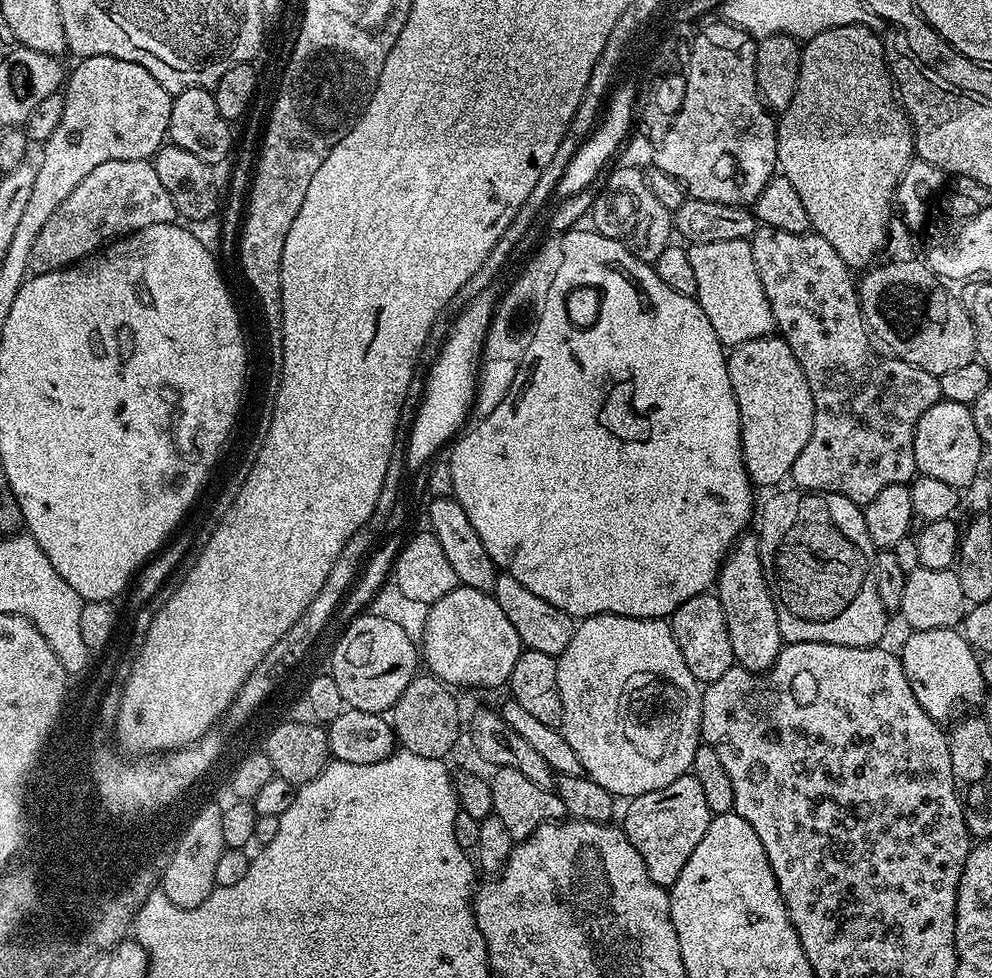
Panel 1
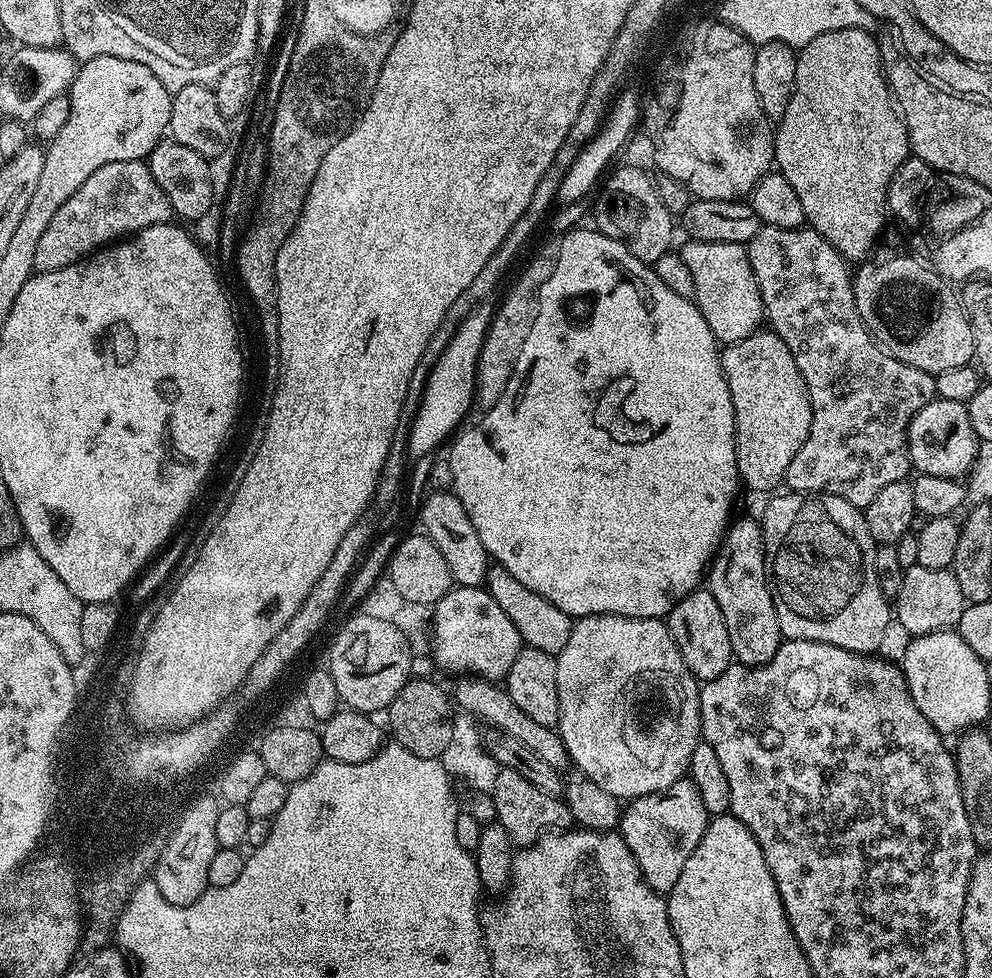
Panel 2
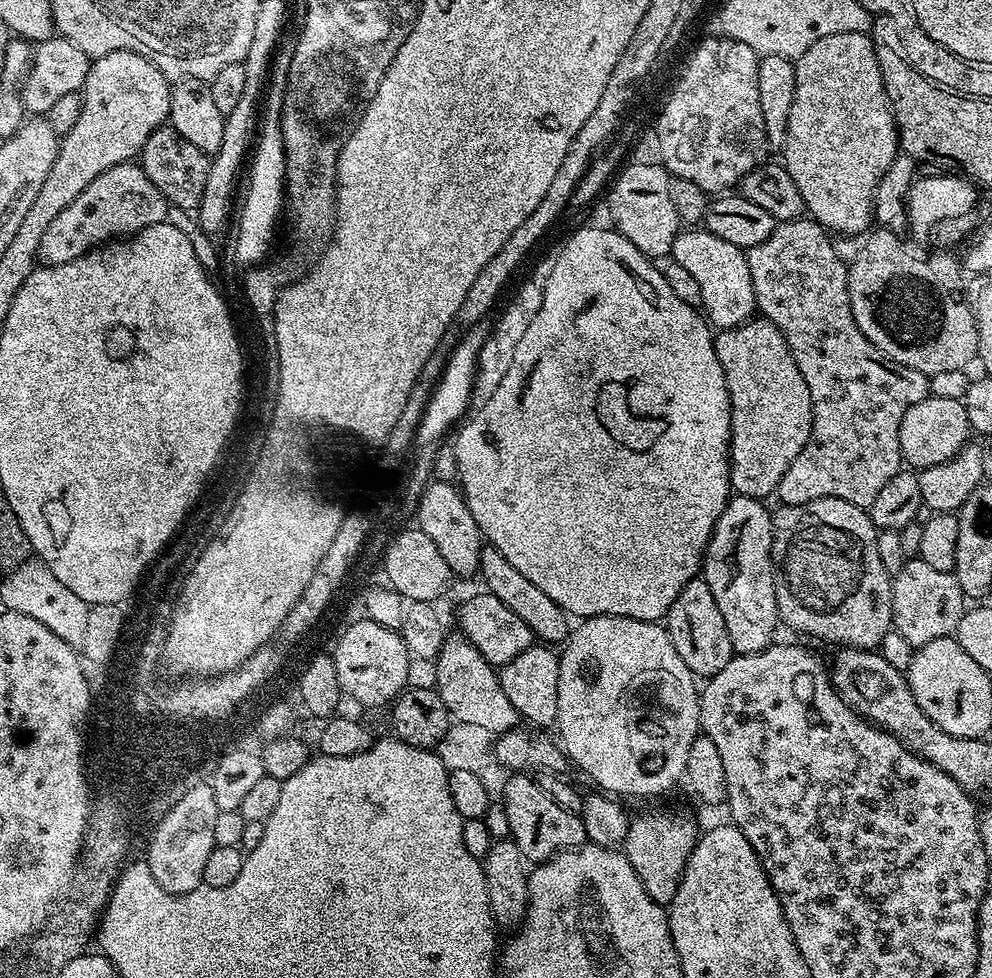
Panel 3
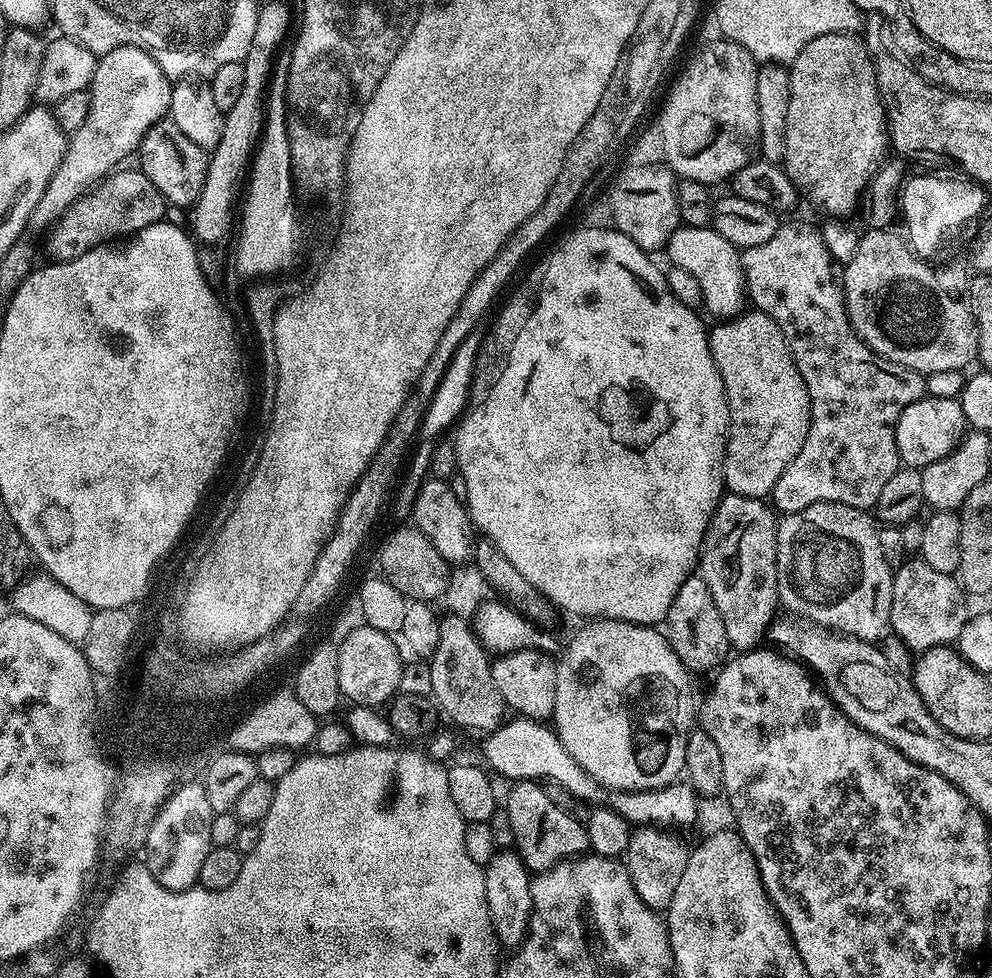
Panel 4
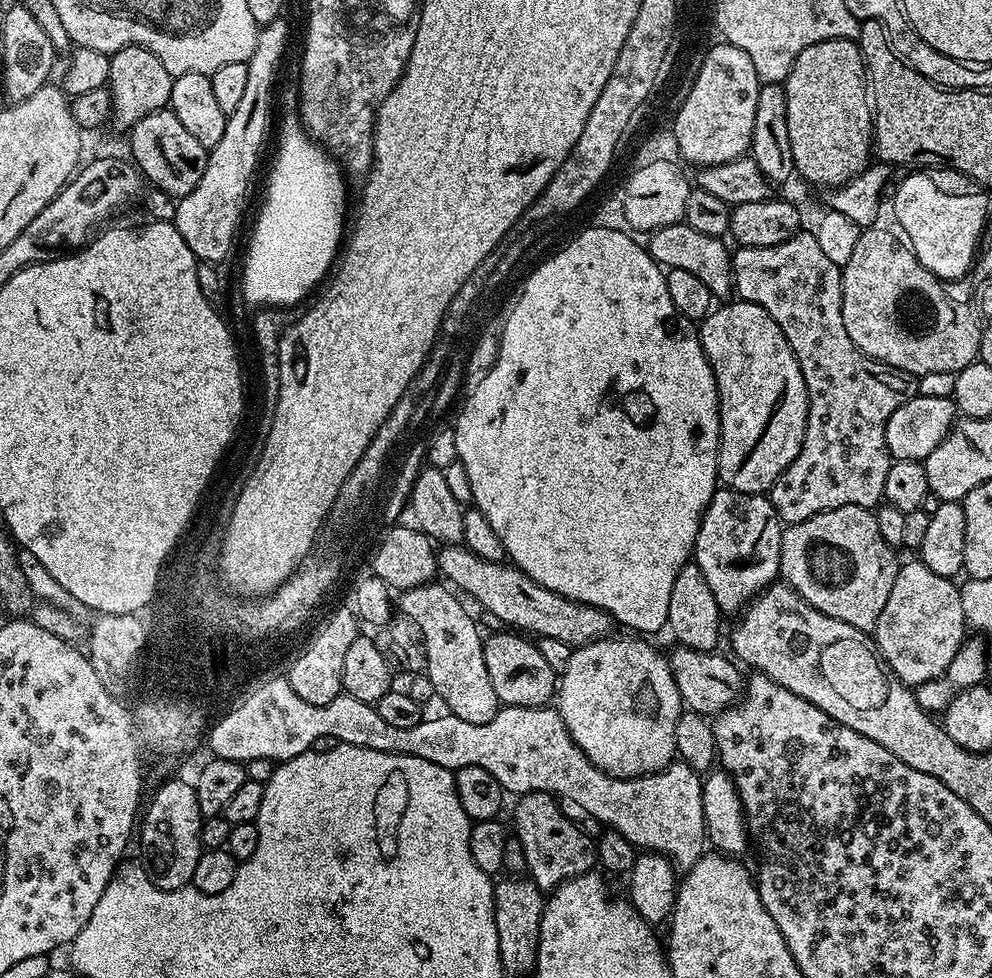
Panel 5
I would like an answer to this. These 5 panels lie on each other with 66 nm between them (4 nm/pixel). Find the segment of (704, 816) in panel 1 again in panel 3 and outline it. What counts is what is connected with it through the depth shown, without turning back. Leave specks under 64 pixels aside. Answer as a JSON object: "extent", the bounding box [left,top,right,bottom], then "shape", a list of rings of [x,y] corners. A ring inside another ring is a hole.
{"extent":[622,812,697,906],"shape":[[[644,812],[631,821],[622,851],[630,866],[634,866],[634,874],[638,874],[646,894],[654,902],[667,906],[674,894],[678,894],[678,882],[697,839],[695,822],[680,812]]]}

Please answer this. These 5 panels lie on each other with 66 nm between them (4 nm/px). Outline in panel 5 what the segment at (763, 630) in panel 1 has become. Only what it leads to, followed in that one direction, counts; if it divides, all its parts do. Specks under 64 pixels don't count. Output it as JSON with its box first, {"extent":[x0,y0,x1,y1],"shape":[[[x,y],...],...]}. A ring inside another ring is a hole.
{"extent":[694,487,782,613],"shape":[[[717,487],[716,493],[698,530],[694,562],[702,570],[710,591],[714,594],[714,602],[718,602],[721,613],[739,613],[748,607],[764,589],[777,583],[780,574],[780,547],[782,546],[782,521],[774,510],[771,499],[767,495],[755,492],[736,492],[732,488]]]}

